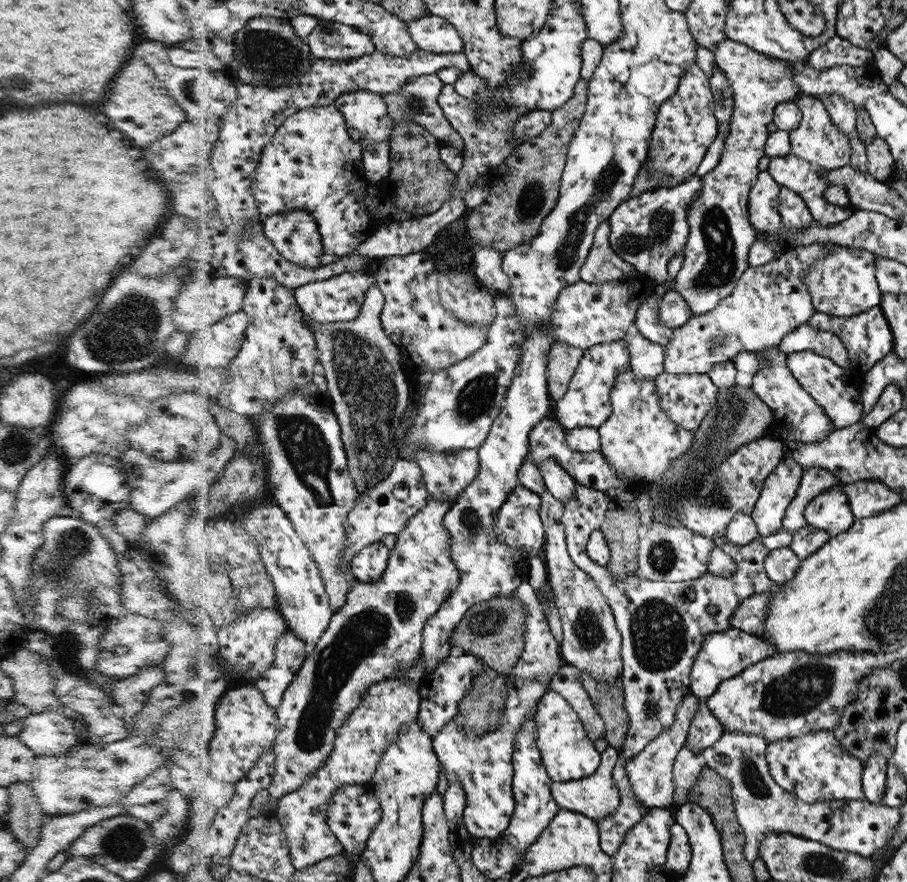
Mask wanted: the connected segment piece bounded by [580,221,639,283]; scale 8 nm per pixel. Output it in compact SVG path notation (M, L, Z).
M609 221L602 222L597 228L592 248L590 248L589 256L585 260L584 266L580 270L581 279L587 283L612 283L614 281L623 282L625 276L629 277L634 273L638 275L636 268L629 261L626 261L622 256L618 255L609 240L611 225Z

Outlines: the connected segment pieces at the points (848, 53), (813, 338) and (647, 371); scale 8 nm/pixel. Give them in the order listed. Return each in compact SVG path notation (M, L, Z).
M833 36L818 47L808 58L808 64L818 70L849 64L849 66L867 66L873 60L870 49L858 48L841 36Z
M808 322L786 334L779 349L786 355L802 351L818 353L837 362L842 369L851 370L850 357L840 338L830 332L814 329Z
M636 326L630 328L624 339L629 347L629 367L637 374L637 380L653 380L666 373L665 349L650 341Z

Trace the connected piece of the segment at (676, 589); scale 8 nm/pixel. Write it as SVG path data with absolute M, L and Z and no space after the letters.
M576 484L575 497L564 502L565 510L561 519L565 524L565 541L572 562L594 579L600 592L607 598L621 634L623 669L620 679L628 715L628 730L618 750L617 767L613 770L620 805L614 814L598 822L601 848L606 854L614 856L632 828L649 813L649 809L638 801L630 785L629 776L624 770L625 761L644 750L676 723L677 708L684 703L685 696L692 693L693 663L701 652L705 636L730 629L730 619L743 600L768 592L775 585L765 572L769 550L764 546L761 536L746 546L732 544L727 539L718 542L722 551L737 561L737 571L730 577L716 577L708 572L698 579L680 583L645 580L635 574L618 580L607 567L596 564L586 550L590 533L601 527L611 501L606 492Z

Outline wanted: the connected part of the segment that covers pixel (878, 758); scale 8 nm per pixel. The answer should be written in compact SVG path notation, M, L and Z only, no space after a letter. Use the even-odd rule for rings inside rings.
M880 752L873 754L864 764L864 788L866 800L872 804L882 805L888 787L889 760Z

